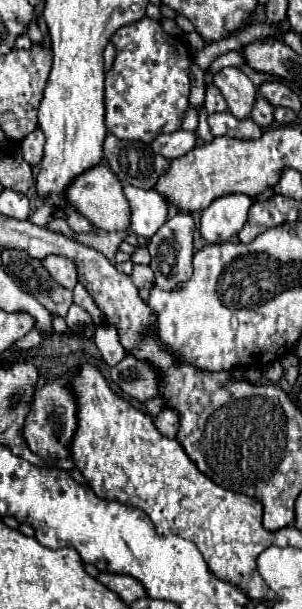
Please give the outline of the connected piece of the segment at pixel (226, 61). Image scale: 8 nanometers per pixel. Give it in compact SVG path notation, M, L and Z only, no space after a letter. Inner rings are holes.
M231 51L231 53L221 55L221 57L219 57L211 67L209 67L209 71L211 71L211 73L217 73L217 71L223 69L225 65L231 65L231 67L241 67L241 65L245 65L243 51Z

